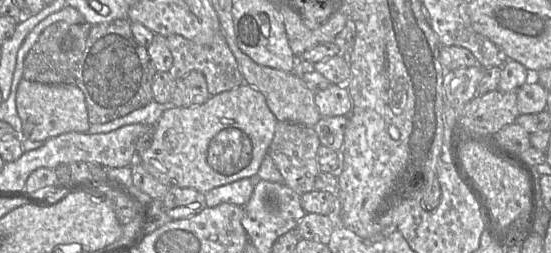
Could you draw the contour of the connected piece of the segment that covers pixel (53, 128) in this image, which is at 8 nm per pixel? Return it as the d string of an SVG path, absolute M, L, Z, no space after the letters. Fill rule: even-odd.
M22 78L17 89L16 108L22 124L18 136L32 141L46 141L69 132L86 133L91 125L84 94L76 85L42 84Z

